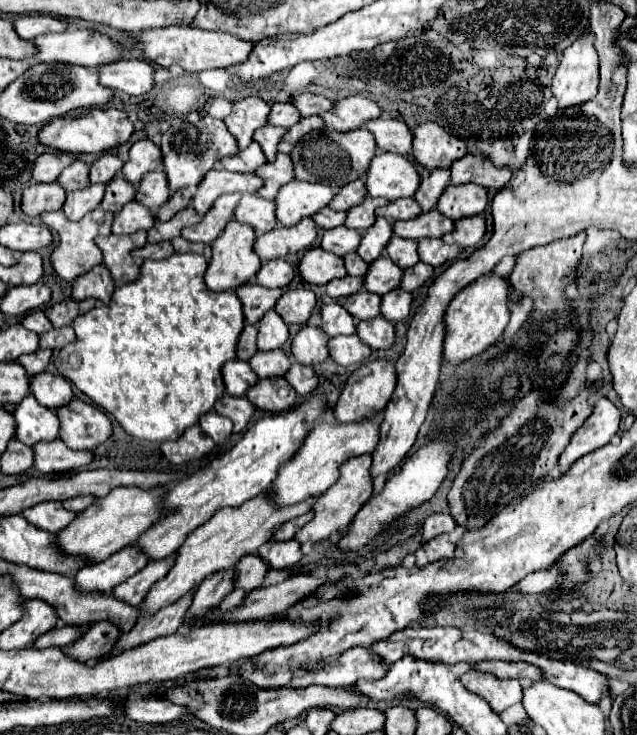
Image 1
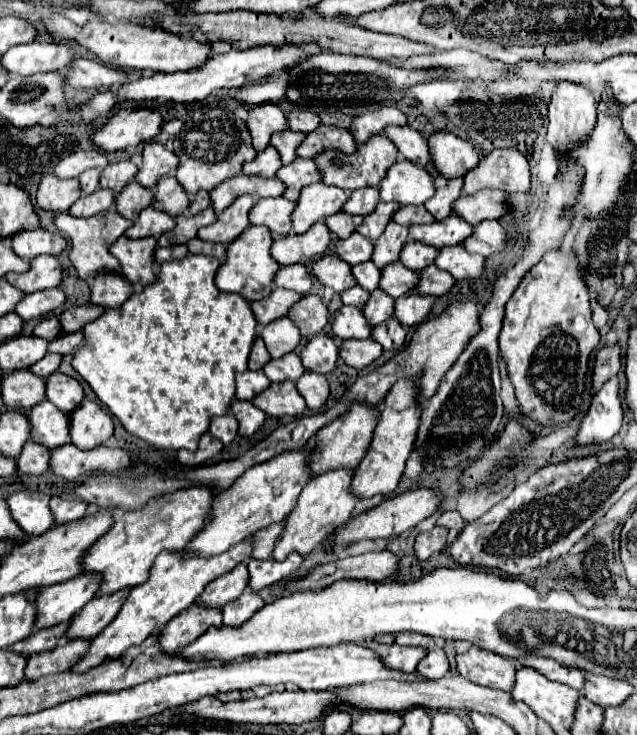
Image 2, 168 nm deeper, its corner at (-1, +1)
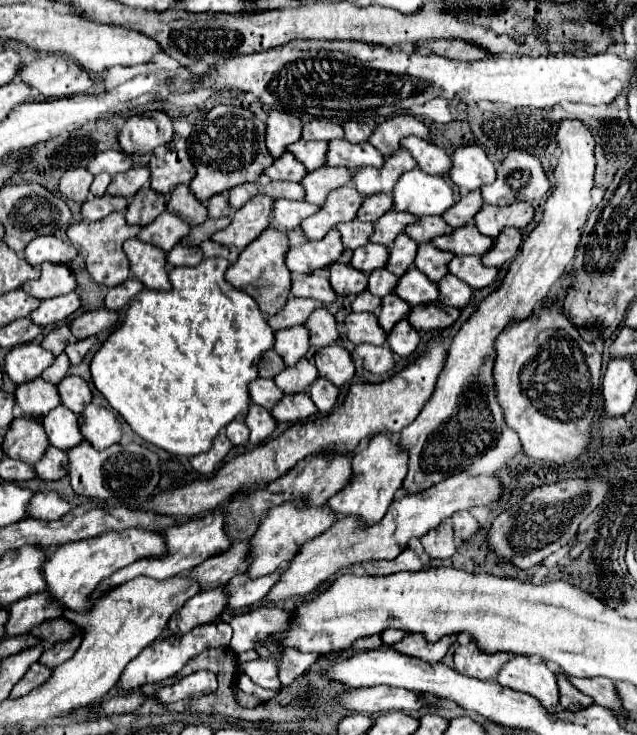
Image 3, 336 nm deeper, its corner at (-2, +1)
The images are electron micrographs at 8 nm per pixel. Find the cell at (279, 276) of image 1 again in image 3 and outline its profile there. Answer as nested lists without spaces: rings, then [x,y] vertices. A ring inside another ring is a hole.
[[[309,274],[309,276],[295,276],[291,294],[299,298],[313,298],[321,304],[331,304],[337,300],[337,294],[333,292],[329,280],[321,274]]]

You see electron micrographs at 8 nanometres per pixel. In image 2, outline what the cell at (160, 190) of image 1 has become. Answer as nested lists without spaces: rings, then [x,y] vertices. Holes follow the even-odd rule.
[[[162,176],[162,180],[158,180],[152,200],[152,206],[156,210],[162,210],[170,216],[178,216],[188,208],[188,204],[190,204],[188,194],[178,184],[176,176]]]

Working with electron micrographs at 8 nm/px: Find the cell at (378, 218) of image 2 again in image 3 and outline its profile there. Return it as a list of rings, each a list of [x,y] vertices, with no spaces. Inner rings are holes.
[[[387,212],[385,216],[381,216],[377,222],[375,222],[375,234],[371,236],[371,242],[375,244],[383,244],[383,246],[391,246],[395,236],[399,232],[403,232],[409,224],[415,224],[417,218],[411,216],[409,212]]]

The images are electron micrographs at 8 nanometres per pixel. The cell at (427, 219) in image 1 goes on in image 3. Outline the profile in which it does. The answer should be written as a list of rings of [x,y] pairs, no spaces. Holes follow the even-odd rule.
[[[463,226],[459,230],[455,230],[449,236],[439,236],[433,240],[433,244],[441,250],[453,252],[457,256],[461,254],[475,254],[475,256],[483,256],[491,250],[491,244],[495,244],[493,238],[483,236],[477,226]]]

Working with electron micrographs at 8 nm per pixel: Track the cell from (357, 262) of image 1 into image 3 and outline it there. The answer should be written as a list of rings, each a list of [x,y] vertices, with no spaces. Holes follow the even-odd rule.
[[[375,270],[375,272],[369,274],[369,288],[367,290],[371,294],[383,298],[383,296],[387,296],[387,294],[393,292],[393,288],[395,288],[397,282],[399,282],[399,278],[395,278],[391,272],[387,272],[387,270]]]

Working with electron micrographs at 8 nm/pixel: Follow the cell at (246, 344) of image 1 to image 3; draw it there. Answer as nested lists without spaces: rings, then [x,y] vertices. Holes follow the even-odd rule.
[[[269,350],[263,356],[263,360],[259,362],[259,376],[261,378],[275,378],[283,368],[285,368],[283,358],[275,350]]]

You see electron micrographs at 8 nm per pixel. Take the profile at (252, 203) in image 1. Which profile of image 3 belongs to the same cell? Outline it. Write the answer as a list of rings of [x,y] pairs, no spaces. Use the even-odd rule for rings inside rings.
[[[277,200],[273,206],[271,226],[279,230],[293,230],[315,212],[319,212],[319,208],[315,204],[307,204],[307,200]]]

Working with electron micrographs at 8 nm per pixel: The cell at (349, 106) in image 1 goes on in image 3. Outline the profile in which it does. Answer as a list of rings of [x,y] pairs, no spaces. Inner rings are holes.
[[[405,114],[405,116],[391,116],[383,124],[379,124],[373,136],[369,138],[369,144],[375,144],[375,148],[387,158],[401,148],[401,140],[405,136],[419,136],[423,140],[431,140],[429,128],[421,120]]]

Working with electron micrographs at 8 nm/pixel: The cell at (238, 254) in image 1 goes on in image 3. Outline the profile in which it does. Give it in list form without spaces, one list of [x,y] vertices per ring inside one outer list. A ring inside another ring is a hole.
[[[267,228],[253,244],[249,244],[239,254],[239,260],[227,268],[225,280],[235,288],[247,292],[259,304],[259,310],[265,316],[275,316],[275,312],[279,312],[279,308],[283,308],[283,304],[289,300],[291,290],[291,272],[285,266],[287,252],[289,252],[287,234],[275,228]]]

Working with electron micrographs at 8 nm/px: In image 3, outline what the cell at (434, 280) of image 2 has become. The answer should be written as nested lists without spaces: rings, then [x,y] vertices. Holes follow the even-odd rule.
[[[447,274],[439,282],[439,302],[453,306],[453,308],[465,308],[471,302],[471,286],[463,280],[459,280],[453,274]]]

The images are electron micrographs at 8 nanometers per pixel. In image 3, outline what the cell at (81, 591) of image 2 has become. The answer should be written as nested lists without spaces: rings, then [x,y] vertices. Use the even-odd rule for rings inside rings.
[[[39,592],[35,596],[27,596],[23,600],[17,600],[9,608],[9,620],[7,620],[7,638],[21,636],[31,632],[35,626],[39,626],[45,620],[63,616],[63,610],[57,604],[51,604],[47,600],[47,592]]]

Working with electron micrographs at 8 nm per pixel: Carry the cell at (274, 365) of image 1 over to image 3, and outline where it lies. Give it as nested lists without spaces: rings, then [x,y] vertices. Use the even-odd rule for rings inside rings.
[[[301,358],[297,366],[285,368],[279,376],[275,376],[275,384],[283,390],[283,392],[305,392],[311,382],[315,382],[319,378],[317,368],[313,362],[309,362],[307,358]]]

